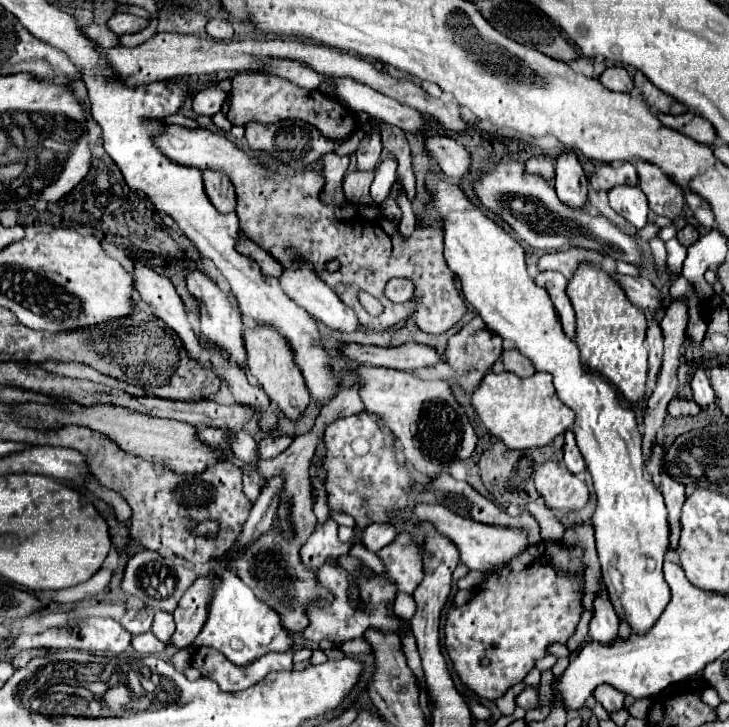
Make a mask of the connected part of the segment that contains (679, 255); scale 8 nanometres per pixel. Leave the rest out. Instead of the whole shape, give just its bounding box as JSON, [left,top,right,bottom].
[666,238,686,276]

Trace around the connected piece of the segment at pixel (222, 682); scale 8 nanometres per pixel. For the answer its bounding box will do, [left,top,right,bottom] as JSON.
[192,648,292,692]

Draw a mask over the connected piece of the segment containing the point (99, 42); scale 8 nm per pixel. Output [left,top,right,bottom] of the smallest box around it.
[82,24,118,46]

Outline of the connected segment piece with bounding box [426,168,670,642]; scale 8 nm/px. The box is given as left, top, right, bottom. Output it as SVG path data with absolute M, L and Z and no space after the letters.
M428 170L426 174L426 190L432 196L434 210L442 218L444 226L444 258L450 270L456 274L456 278L462 284L462 294L464 300L478 312L478 316L484 320L484 324L502 336L504 340L510 340L530 362L534 364L536 372L548 372L554 376L554 388L558 398L570 406L576 412L576 420L572 426L572 432L576 434L578 448L584 456L584 462L592 474L594 480L594 490L598 496L598 506L592 516L594 522L594 534L596 534L596 548L602 564L602 578L600 580L600 590L594 598L594 612L590 620L590 638L598 642L610 642L618 636L618 616L628 620L632 626L632 632L644 632L658 620L662 610L666 608L670 600L670 588L664 582L662 576L662 562L664 554L668 550L668 536L670 536L670 526L668 526L668 512L662 500L662 494L654 488L654 484L644 476L644 460L642 460L642 436L638 432L636 416L630 408L622 408L622 402L612 388L602 376L590 372L588 368L582 368L580 362L580 352L574 340L570 340L564 332L562 326L558 324L558 316L554 312L552 300L548 292L528 276L526 272L526 262L524 262L524 250L518 240L514 240L500 224L490 220L474 202L464 194L464 190L458 184L452 184L446 180L442 170Z

